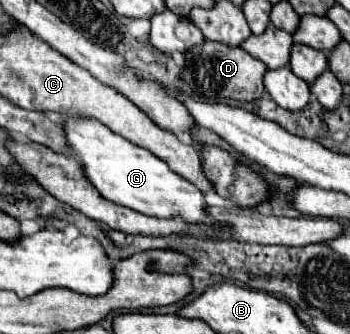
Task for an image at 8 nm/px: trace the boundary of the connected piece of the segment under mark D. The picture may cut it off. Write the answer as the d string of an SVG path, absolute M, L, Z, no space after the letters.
M206 40L184 54L186 66L180 70L180 80L184 80L190 90L200 98L200 102L218 102L232 98L238 102L254 102L264 94L264 72L268 70L260 60L252 58L246 50L238 46L224 46L222 42Z

